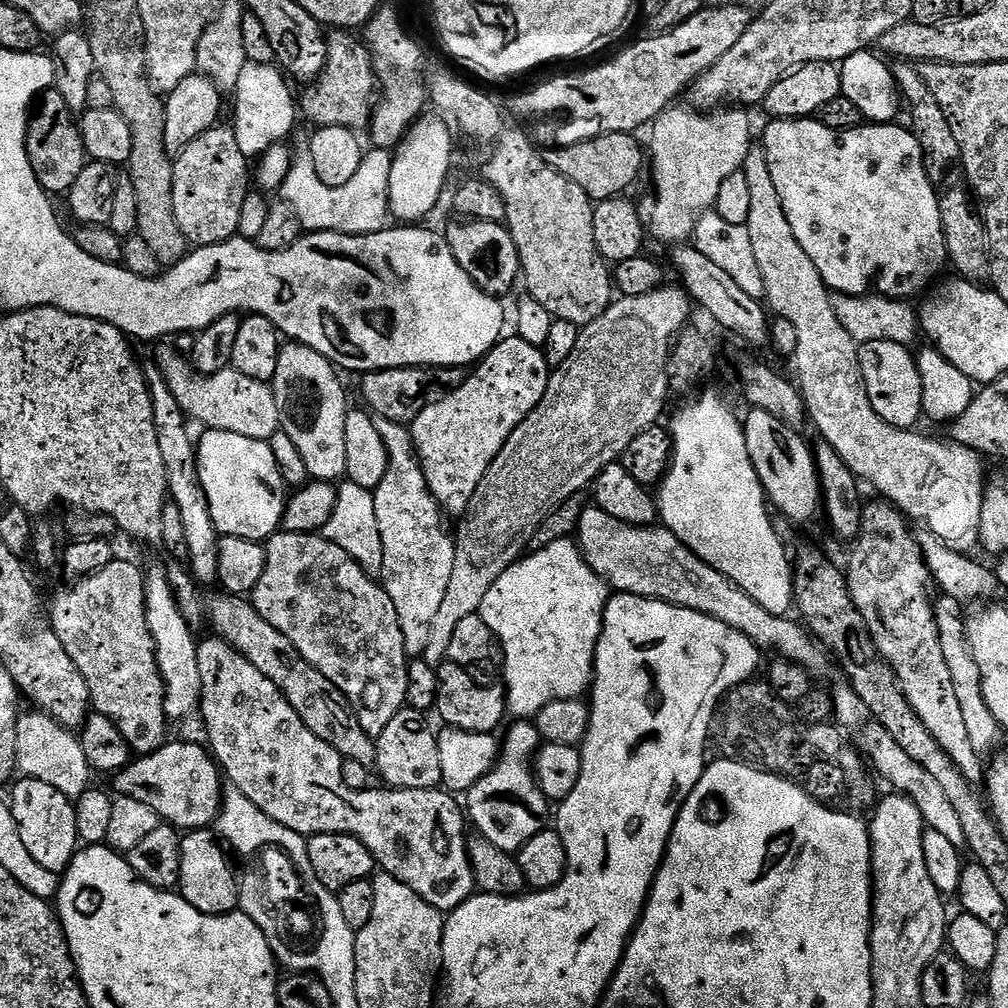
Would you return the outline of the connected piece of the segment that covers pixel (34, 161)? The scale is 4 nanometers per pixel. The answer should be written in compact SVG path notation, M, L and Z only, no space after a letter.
M49 90L39 97L28 121L28 157L38 182L49 194L66 194L78 174L82 174L86 157L77 117L66 106L62 94Z

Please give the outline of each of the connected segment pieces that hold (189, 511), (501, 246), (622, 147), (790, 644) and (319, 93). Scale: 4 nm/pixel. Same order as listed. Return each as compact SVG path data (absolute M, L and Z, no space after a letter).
M152 366L152 369L149 367L146 375L148 388L152 391L154 426L158 430L158 446L162 446L162 462L166 462L168 495L171 503L178 506L178 511L182 514L182 526L186 529L186 546L188 547L186 564L201 585L215 585L218 574L220 536L210 518L210 508L198 478L194 436L192 440L191 434L188 433L189 421L184 415L182 406L178 406L178 398L174 398L174 394L170 394L159 367Z
M463 218L455 221L446 231L446 239L458 266L470 274L470 278L484 292L497 298L511 290L521 279L520 255L514 238L503 223L482 222L481 220L465 220Z
M605 132L593 140L571 144L565 148L553 147L553 152L547 153L550 166L558 170L558 174L566 174L570 182L582 186L586 194L594 202L615 200L623 197L624 192L640 176L640 171L646 168L646 148L636 141L637 137L630 132Z
M588 506L580 515L580 524L574 536L590 570L603 578L609 589L647 600L661 600L698 614L706 614L710 618L718 618L718 622L726 622L726 626L746 634L746 638L754 641L757 648L769 648L776 652L772 654L777 657L792 660L809 670L815 670L823 662L825 653L821 645L813 639L803 623L795 624L788 616L775 616L770 614L770 610L758 606L750 594L726 578L726 574L702 562L702 558L698 558L698 554L689 550L668 528L639 528L618 522L618 518L610 518L610 514L601 508Z
M348 30L329 31L326 39L326 66L315 82L305 87L308 89L304 92L304 106L302 102L303 119L305 116L316 128L342 126L353 130L367 129L378 96L376 61L372 59L372 52L359 35Z

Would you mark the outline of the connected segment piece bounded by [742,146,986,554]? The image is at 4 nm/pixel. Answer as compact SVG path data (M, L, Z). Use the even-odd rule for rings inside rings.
M754 146L749 150L742 171L746 176L747 188L750 189L750 214L747 223L748 229L750 230L750 243L752 243L754 249L754 259L758 262L758 270L762 270L767 307L779 319L790 322L790 326L794 326L794 330L798 333L798 342L796 343L796 351L794 353L794 359L796 359L796 376L794 375L794 380L799 387L801 396L804 397L804 406L808 410L810 424L813 424L820 431L819 439L823 443L830 445L838 454L838 458L842 458L842 462L846 462L846 466L850 466L850 470L854 473L857 480L863 482L867 487L869 484L870 487L877 488L880 491L877 493L883 499L895 504L904 513L905 517L911 518L913 521L916 519L918 523L924 524L920 526L923 526L929 532L933 532L950 550L965 554L971 553L973 551L971 548L973 547L975 549L980 539L980 519L982 518L982 502L984 501L984 490L986 487L986 481L984 481L985 461L979 452L970 450L961 444L949 442L947 439L945 439L946 441L935 440L932 436L919 436L919 431L905 430L900 426L895 428L892 425L895 423L891 419L885 418L881 413L874 410L870 389L865 384L864 375L860 369L860 353L857 342L846 332L842 323L838 322L838 317L834 314L834 307L831 305L833 293L825 286L822 274L818 274L818 266L814 266L814 262L810 262L810 257L807 256L806 250L802 250L802 246L798 246L798 238L794 238L794 230L790 227L790 222L786 222L786 210L782 210L782 198L778 198L778 189L774 186L774 178L770 178L770 162L766 162L766 154L764 153L763 147Z

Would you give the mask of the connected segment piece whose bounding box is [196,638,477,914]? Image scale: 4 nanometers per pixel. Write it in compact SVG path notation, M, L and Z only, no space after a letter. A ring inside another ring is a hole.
M222 639L199 641L196 653L202 674L199 711L204 712L204 728L208 731L207 747L231 787L242 790L270 818L294 830L299 836L317 836L323 832L348 832L370 850L377 865L398 882L410 886L430 906L445 914L453 912L477 891L474 870L468 861L468 837L464 832L466 812L455 795L440 788L394 788L384 792L355 792L342 782L344 757L318 734L314 734L294 714L294 706L282 698L278 686Z

